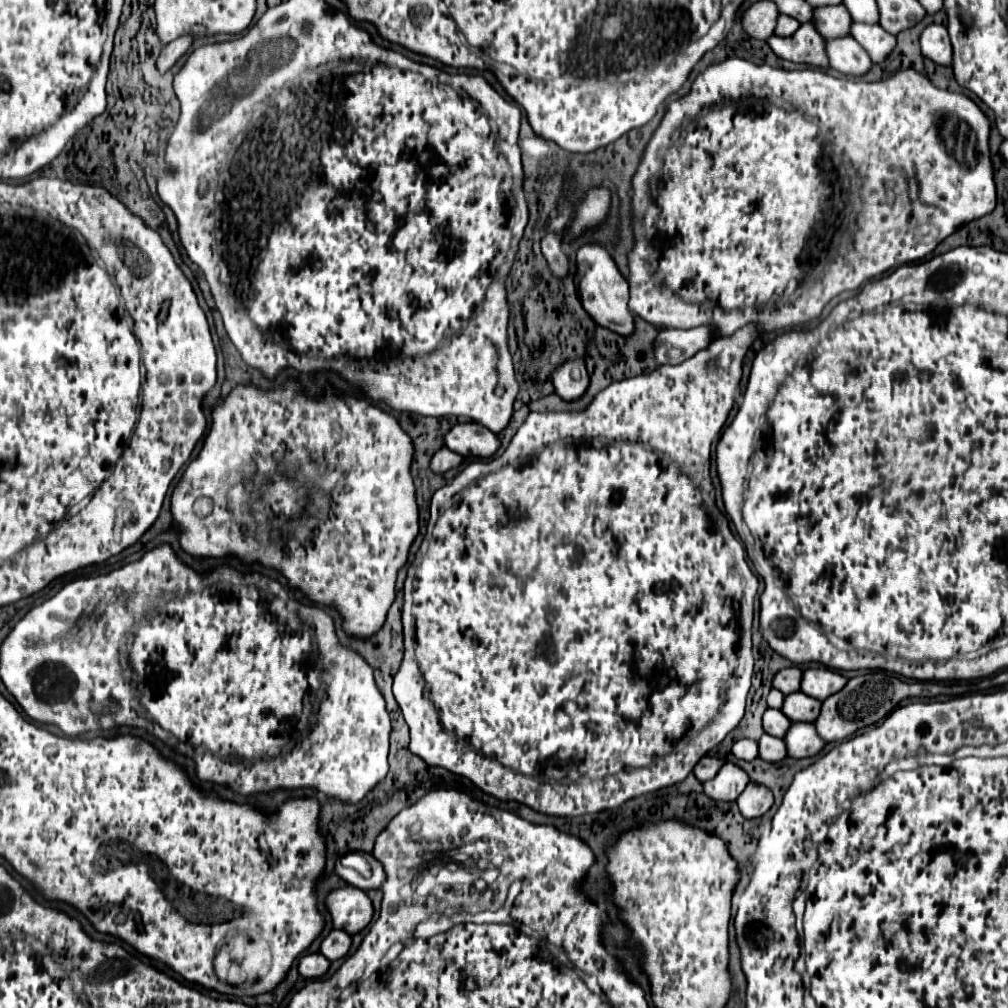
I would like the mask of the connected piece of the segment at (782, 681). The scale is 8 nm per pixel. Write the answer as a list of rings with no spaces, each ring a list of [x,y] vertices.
[[[797,666],[783,668],[773,676],[773,688],[781,690],[783,694],[797,692],[799,686],[801,686],[801,670]]]

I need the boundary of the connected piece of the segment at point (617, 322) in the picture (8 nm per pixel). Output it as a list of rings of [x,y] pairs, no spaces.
[[[597,242],[583,244],[577,250],[577,272],[575,272],[575,286],[579,290],[579,298],[583,308],[589,312],[589,316],[603,328],[615,330],[617,334],[625,336],[633,332],[633,314],[627,308],[629,300],[629,288],[627,280],[617,270],[613,258],[605,250],[605,246]]]

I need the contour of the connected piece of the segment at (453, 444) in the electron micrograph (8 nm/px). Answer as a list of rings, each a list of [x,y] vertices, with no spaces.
[[[475,422],[455,424],[443,438],[445,446],[461,456],[489,458],[499,448],[499,440],[485,426]]]

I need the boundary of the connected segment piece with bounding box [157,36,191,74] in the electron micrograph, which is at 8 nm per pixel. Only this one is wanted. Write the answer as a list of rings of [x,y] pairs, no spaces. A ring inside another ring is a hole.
[[[181,36],[181,38],[173,40],[171,44],[167,44],[167,46],[161,50],[159,58],[157,58],[157,70],[159,70],[161,74],[165,74],[165,72],[189,50],[189,46],[191,46],[191,38],[189,38],[189,36]]]

